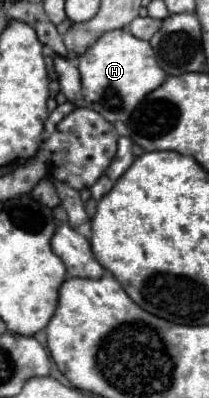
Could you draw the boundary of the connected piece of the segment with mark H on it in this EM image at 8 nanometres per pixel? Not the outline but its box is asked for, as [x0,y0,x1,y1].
[79,29,165,123]

